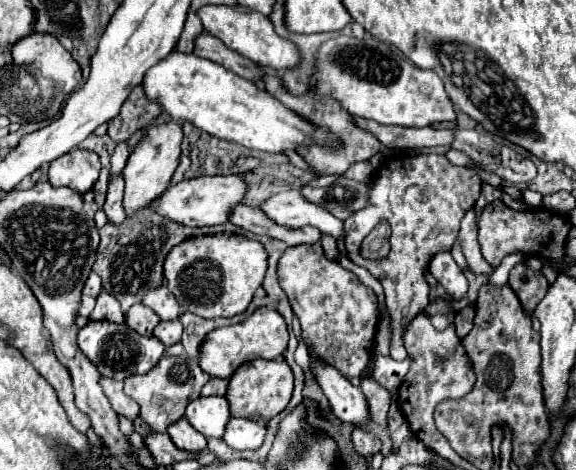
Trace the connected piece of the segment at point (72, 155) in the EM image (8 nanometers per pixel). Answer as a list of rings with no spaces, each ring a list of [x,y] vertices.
[[[75,148],[49,164],[49,182],[53,186],[67,186],[79,194],[85,194],[97,182],[99,170],[101,162],[95,152]]]

